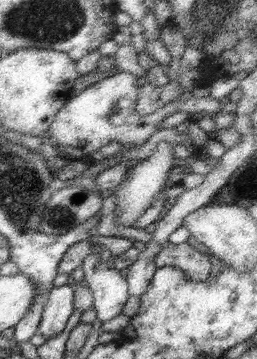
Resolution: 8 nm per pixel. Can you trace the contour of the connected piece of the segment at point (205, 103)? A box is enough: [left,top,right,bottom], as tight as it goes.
[48,72,223,161]

